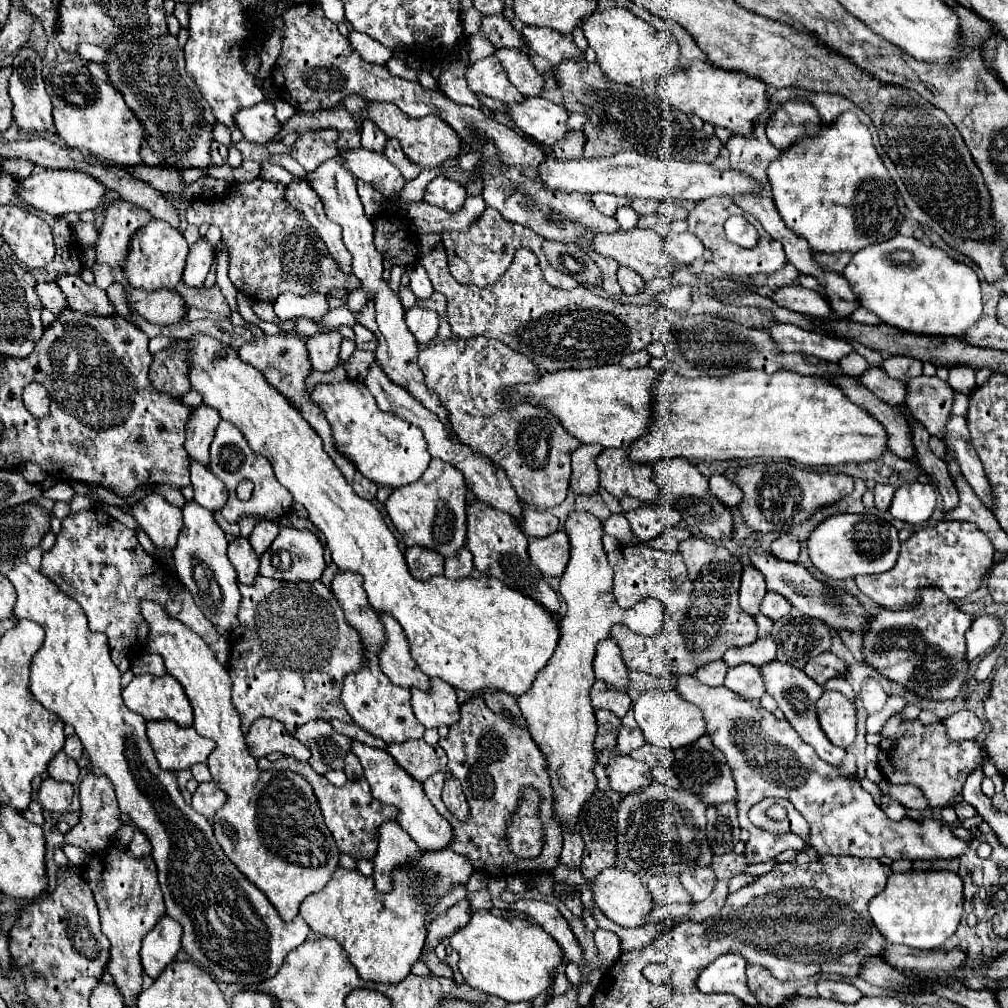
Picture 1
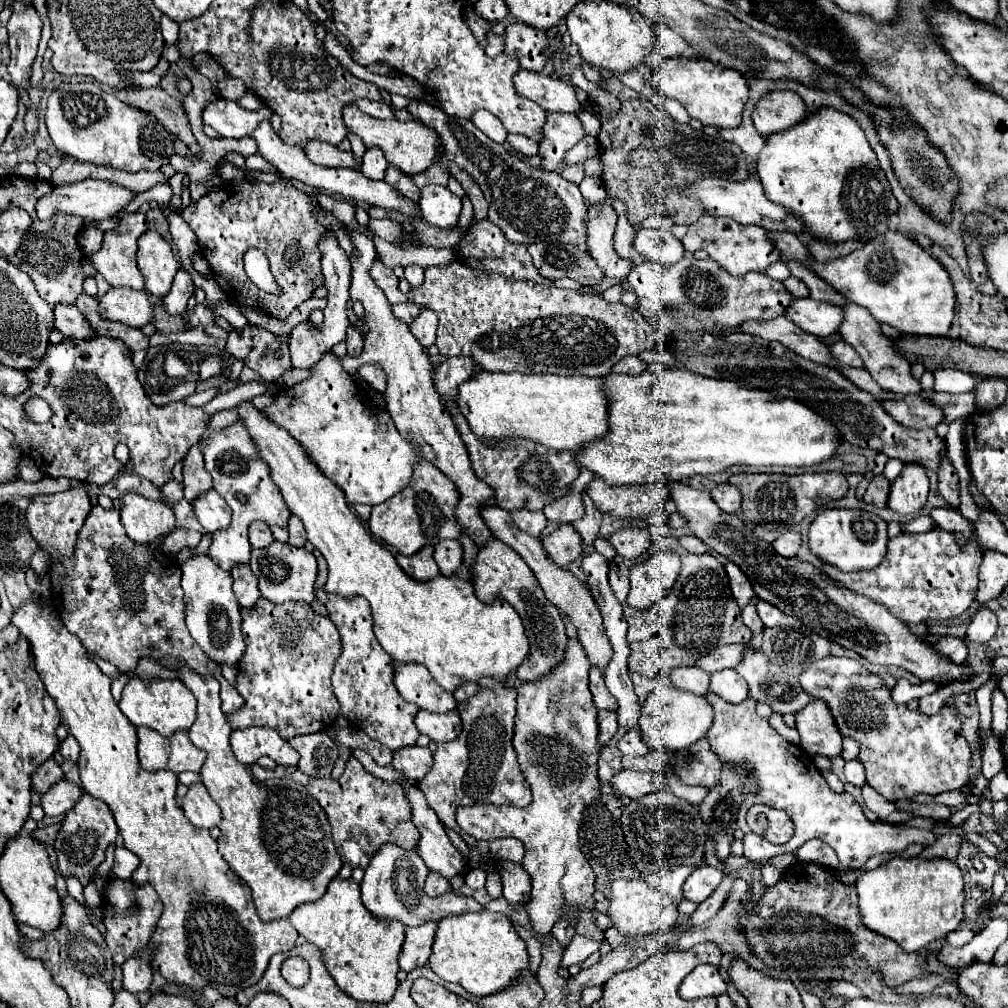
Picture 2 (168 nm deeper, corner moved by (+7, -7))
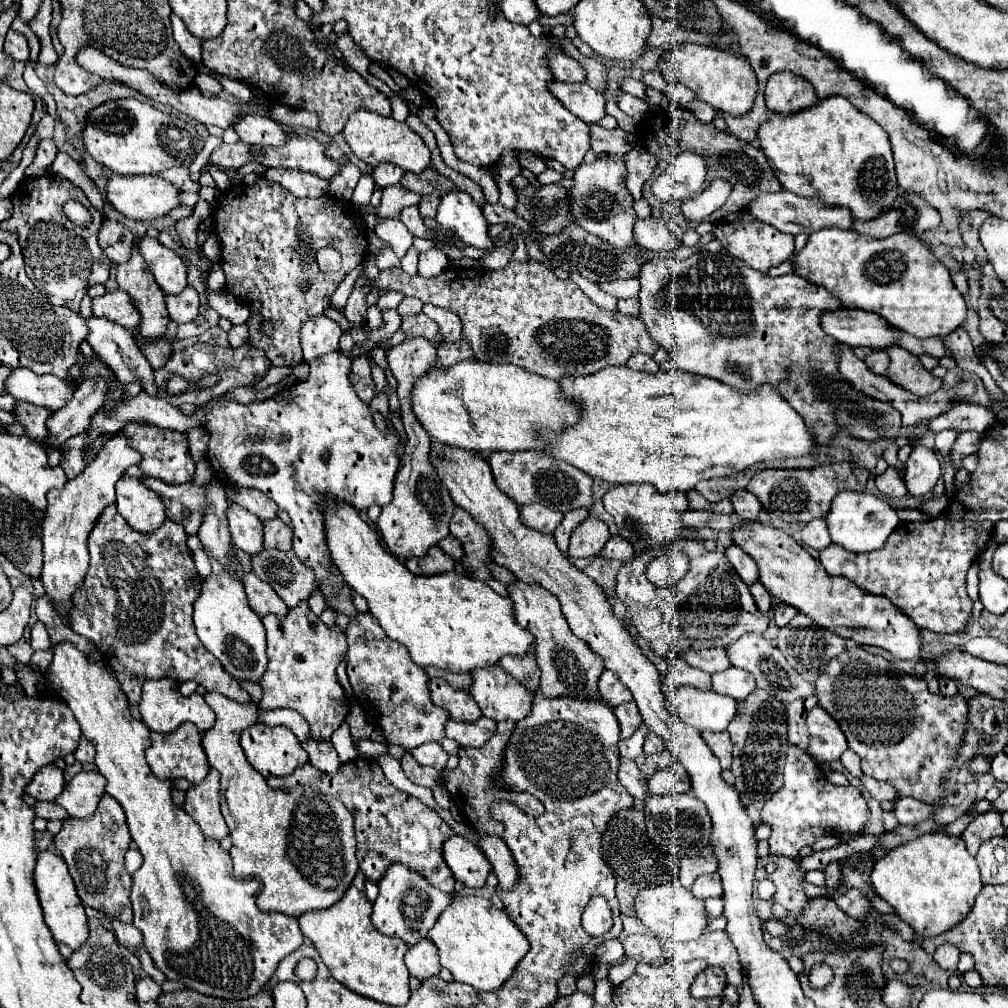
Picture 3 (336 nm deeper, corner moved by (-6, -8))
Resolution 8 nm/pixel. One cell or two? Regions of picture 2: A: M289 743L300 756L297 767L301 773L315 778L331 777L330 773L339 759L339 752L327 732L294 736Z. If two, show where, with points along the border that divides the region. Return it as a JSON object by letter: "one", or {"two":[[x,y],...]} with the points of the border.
{"A":"one"}

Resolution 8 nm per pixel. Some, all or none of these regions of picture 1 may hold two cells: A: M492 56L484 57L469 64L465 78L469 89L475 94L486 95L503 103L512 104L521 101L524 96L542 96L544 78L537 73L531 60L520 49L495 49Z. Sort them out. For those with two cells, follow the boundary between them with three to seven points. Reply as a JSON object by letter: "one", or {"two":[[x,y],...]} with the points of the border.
{"A":{"two":[[492,56],[498,61],[510,83],[523,96]]}}

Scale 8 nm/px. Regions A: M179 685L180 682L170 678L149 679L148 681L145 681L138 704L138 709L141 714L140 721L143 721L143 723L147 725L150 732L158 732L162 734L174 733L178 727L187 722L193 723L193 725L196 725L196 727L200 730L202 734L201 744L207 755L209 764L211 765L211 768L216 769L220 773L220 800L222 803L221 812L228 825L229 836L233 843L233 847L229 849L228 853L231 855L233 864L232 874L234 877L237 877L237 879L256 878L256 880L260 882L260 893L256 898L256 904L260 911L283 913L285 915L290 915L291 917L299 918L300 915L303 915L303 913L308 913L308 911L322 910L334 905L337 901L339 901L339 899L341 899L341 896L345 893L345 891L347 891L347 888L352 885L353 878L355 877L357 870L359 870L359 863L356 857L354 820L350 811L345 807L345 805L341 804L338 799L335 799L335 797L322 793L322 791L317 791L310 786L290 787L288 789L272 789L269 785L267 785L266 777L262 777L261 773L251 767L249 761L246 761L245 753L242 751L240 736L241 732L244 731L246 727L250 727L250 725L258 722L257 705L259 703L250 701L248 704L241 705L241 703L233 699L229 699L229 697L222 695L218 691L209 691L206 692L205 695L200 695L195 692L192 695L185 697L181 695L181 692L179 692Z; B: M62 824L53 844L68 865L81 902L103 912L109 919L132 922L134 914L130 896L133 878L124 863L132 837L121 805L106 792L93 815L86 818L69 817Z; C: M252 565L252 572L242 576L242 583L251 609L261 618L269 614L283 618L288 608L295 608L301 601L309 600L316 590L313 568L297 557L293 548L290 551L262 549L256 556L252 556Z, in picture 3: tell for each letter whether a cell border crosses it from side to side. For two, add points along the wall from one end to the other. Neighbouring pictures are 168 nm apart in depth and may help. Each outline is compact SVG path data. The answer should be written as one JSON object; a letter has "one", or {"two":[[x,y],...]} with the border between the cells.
{"A":{"two":[[204,695],[203,698],[214,713],[215,719],[212,725],[201,733]]},"B":"one","C":{"two":[[251,572],[266,582],[288,607]]}}

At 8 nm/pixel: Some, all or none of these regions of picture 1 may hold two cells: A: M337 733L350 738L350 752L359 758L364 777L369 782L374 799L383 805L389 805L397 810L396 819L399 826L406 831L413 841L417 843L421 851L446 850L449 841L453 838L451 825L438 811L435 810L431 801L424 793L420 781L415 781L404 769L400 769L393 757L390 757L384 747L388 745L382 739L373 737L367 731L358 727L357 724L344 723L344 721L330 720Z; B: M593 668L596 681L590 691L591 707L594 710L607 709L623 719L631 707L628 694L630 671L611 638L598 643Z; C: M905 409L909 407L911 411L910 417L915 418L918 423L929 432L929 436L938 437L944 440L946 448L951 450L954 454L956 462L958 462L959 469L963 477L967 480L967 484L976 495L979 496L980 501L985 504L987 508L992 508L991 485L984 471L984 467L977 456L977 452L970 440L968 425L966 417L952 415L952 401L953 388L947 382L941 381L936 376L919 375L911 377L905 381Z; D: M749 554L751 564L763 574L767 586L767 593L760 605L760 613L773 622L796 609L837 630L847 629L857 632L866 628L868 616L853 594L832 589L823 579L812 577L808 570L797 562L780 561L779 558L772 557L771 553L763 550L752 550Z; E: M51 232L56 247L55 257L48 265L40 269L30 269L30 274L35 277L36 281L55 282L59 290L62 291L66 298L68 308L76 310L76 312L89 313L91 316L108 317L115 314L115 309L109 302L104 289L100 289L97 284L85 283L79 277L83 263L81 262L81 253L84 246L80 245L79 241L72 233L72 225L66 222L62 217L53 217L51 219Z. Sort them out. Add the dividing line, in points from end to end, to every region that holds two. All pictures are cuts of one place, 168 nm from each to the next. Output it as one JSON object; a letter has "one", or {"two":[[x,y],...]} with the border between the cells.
{"A":{"two":[[350,738],[352,737],[370,746],[383,749]]},"B":{"two":[[596,680],[602,680],[610,687],[627,692]]},"C":{"two":[[951,413],[946,419],[943,429],[944,439]]},"D":{"two":[[767,590],[779,592],[793,608]]},"E":{"two":[[78,276],[76,274],[63,274],[55,281]]}}

